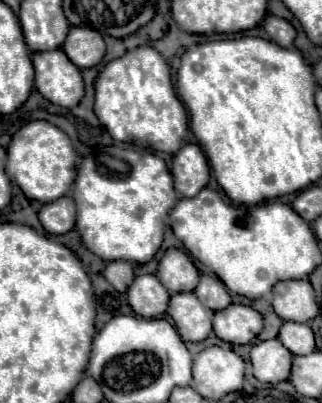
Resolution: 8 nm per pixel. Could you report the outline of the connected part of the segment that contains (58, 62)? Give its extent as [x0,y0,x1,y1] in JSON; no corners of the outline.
[32,48,82,108]

